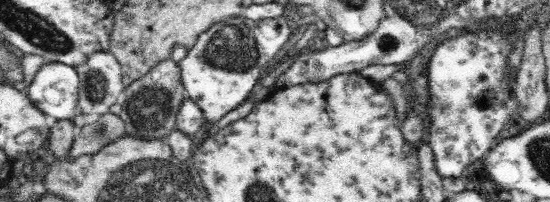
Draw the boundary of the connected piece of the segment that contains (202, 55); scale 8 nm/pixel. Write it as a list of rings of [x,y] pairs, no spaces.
[[[243,16],[226,18],[213,23],[208,31],[204,31],[198,37],[196,45],[187,51],[187,55],[178,64],[185,90],[191,101],[194,101],[204,113],[205,121],[219,121],[249,99],[250,92],[261,78],[262,70],[283,56],[282,49],[294,33],[288,25],[288,18],[289,16],[278,16],[258,21]]]

